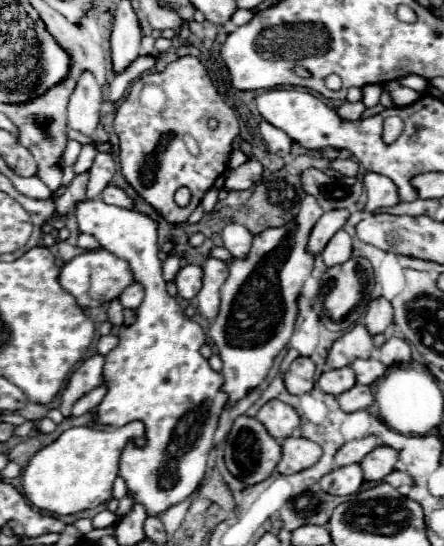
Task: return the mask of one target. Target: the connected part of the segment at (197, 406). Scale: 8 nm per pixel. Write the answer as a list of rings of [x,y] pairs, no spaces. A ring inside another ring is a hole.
[[[101,199],[77,203],[73,215],[77,217],[81,233],[93,235],[101,243],[101,247],[129,263],[135,283],[141,283],[145,291],[141,305],[135,309],[135,321],[131,325],[121,325],[119,345],[105,357],[103,385],[107,387],[107,393],[97,405],[95,419],[99,425],[109,427],[123,427],[131,421],[141,421],[145,425],[145,445],[137,447],[133,441],[127,441],[119,461],[119,475],[125,479],[127,489],[135,497],[135,501],[145,505],[147,515],[159,515],[171,505],[187,499],[199,487],[205,475],[207,457],[213,447],[213,435],[219,423],[219,415],[223,413],[223,407],[227,403],[225,395],[221,395],[219,391],[223,375],[213,371],[207,359],[203,359],[199,353],[201,345],[205,343],[203,329],[195,321],[185,319],[187,315],[183,313],[179,303],[175,303],[175,297],[165,291],[161,261],[157,257],[159,247],[155,221],[137,211],[107,205]]]

